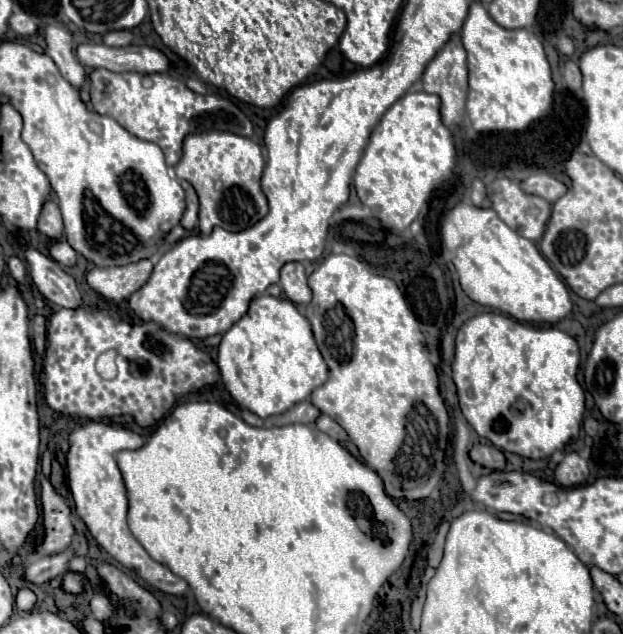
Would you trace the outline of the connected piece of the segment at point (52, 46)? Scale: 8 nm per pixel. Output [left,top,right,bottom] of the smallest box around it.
[43,24,85,88]

